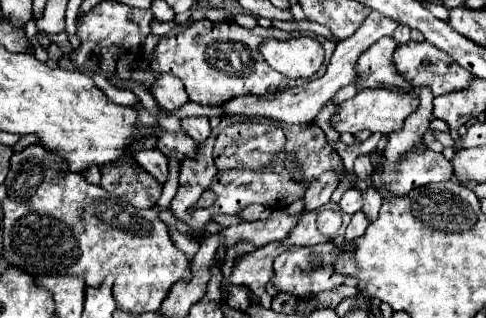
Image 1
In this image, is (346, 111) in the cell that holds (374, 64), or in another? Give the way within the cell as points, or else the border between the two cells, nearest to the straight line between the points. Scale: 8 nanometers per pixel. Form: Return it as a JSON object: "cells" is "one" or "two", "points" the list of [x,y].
{"cells":"two","points":[[357,93],[363,91],[364,89],[380,87],[386,88]]}

